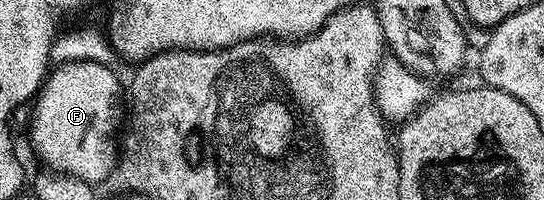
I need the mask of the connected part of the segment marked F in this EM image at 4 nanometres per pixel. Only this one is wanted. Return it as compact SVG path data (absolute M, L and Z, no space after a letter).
M66 62L45 77L34 99L36 107L32 110L28 138L33 152L47 169L93 184L114 174L118 166L118 142L112 137L116 125L122 122L122 82L120 86L120 78L112 68L103 62Z

